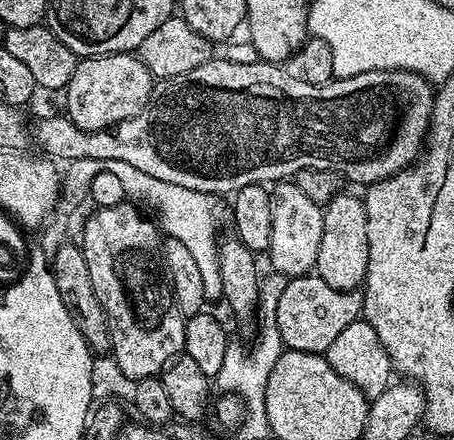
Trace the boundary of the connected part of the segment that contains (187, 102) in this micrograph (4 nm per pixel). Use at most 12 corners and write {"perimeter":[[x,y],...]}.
{"perimeter":[[211,57],[135,117],[49,115],[54,160],[218,197],[422,158],[434,84]]}

